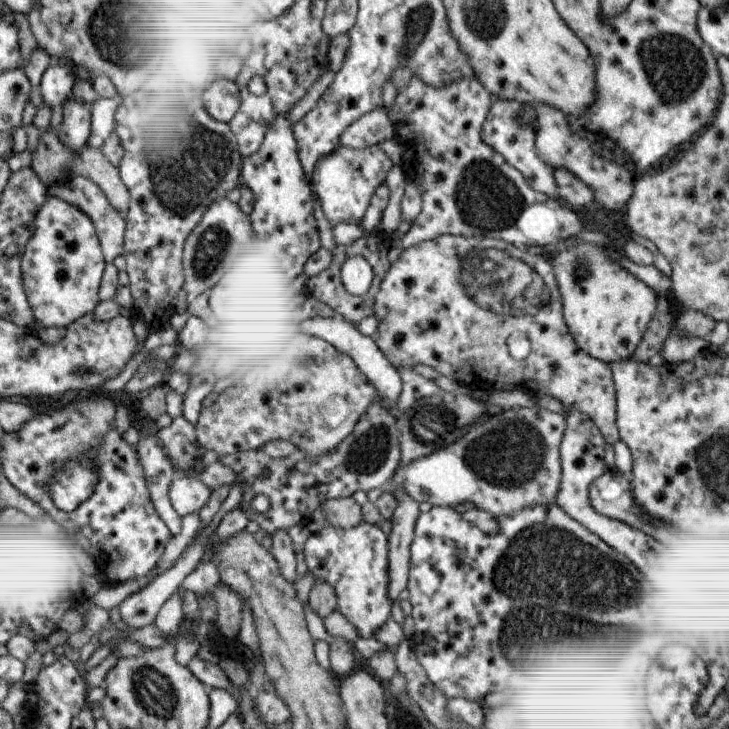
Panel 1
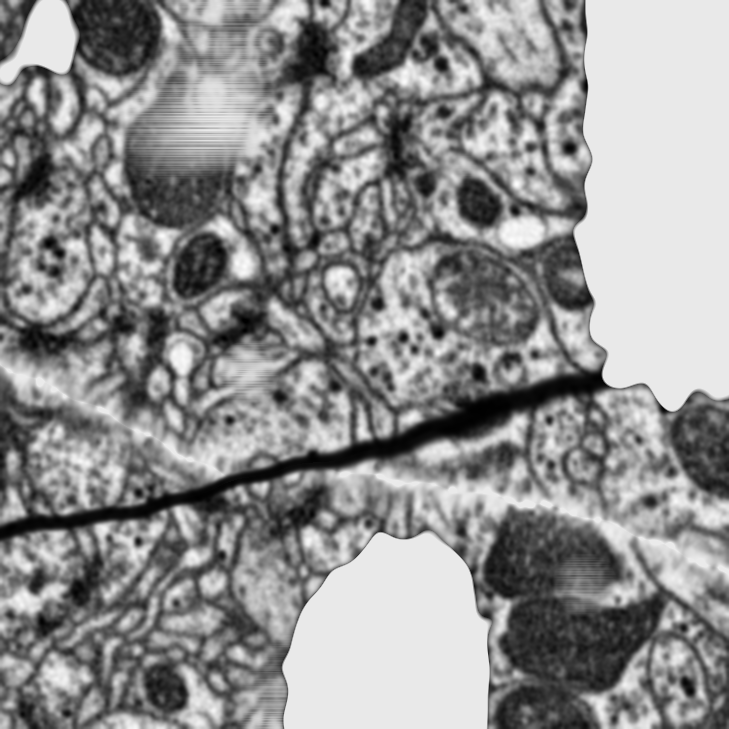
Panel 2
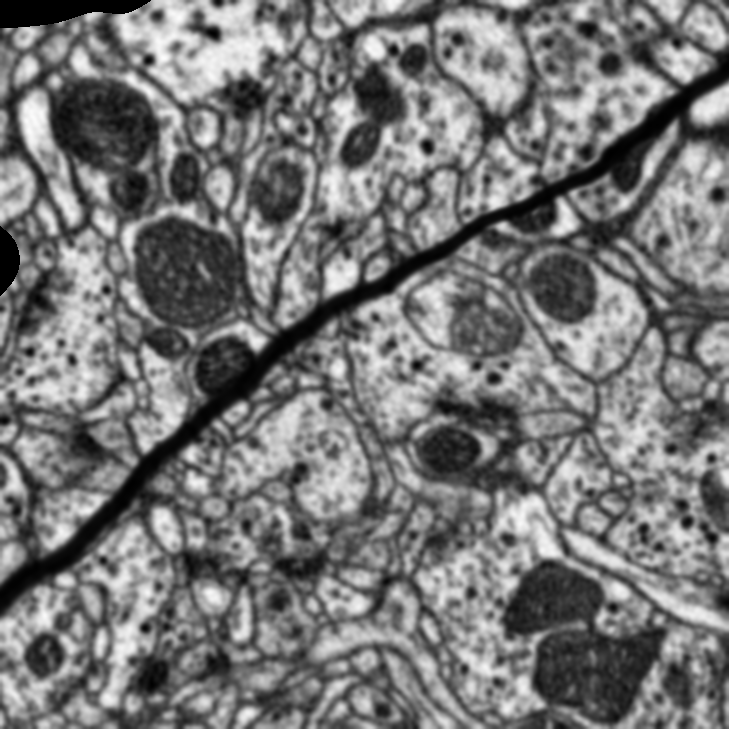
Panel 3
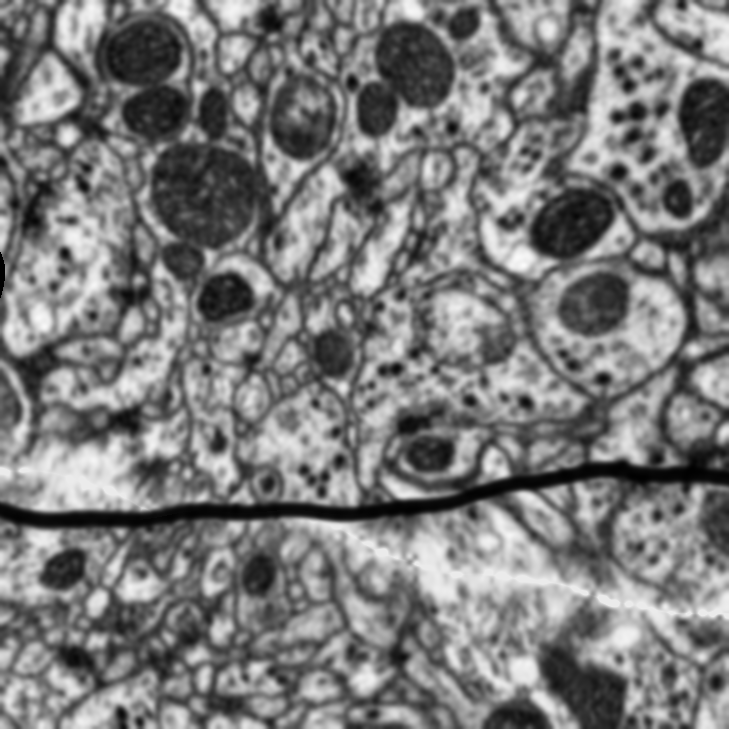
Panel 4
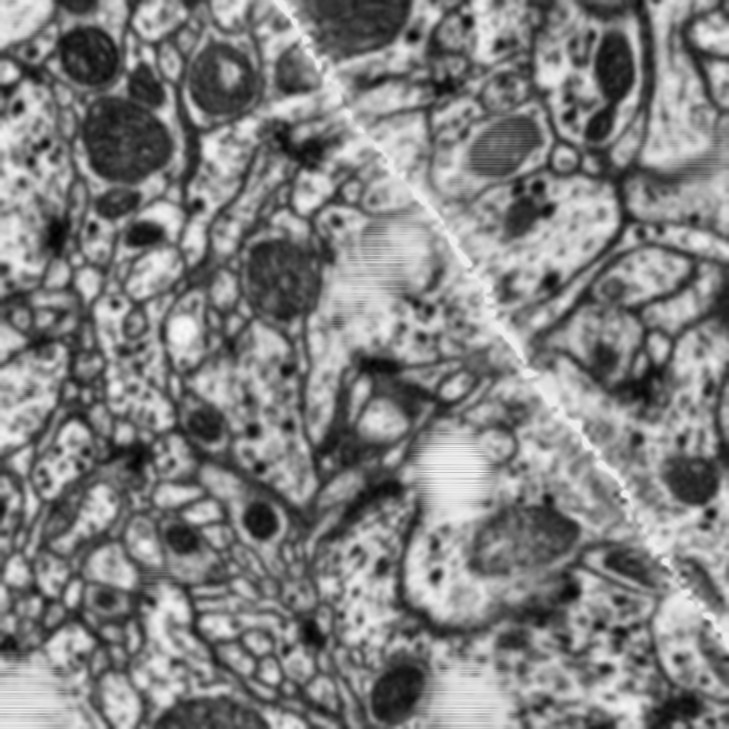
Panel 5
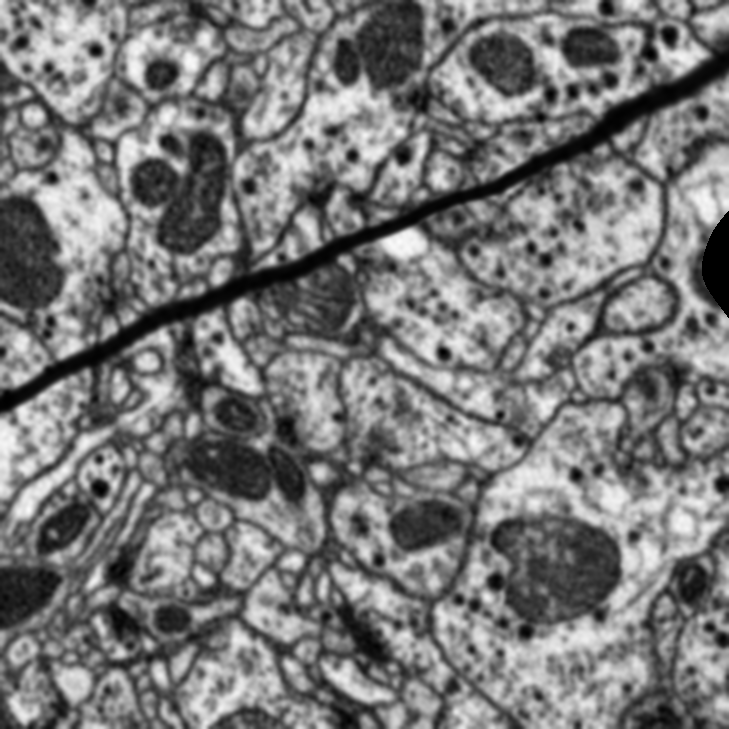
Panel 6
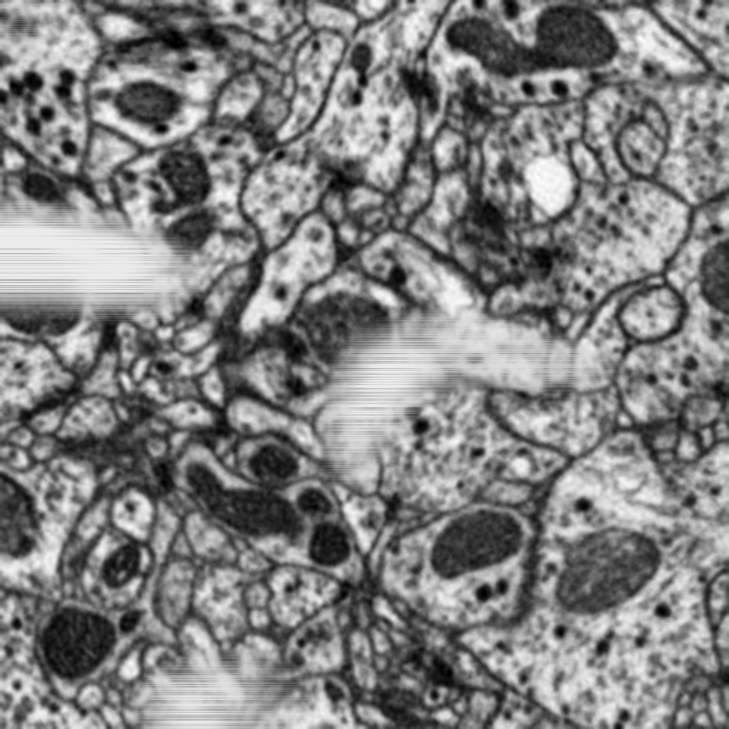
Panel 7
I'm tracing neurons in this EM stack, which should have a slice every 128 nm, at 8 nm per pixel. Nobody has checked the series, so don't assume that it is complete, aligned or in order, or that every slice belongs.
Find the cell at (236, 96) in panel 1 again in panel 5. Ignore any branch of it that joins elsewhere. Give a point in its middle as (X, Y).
(171, 62)

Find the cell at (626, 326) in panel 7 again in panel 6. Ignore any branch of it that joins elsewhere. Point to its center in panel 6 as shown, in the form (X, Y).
(646, 305)

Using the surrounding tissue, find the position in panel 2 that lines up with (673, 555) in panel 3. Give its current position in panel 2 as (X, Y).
(645, 514)

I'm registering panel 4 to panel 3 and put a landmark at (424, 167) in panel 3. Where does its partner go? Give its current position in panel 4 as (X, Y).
(450, 141)

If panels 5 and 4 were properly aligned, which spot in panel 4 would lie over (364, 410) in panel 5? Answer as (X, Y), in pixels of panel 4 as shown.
(403, 462)

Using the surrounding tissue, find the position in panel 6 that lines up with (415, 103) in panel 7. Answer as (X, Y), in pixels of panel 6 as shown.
(406, 119)

